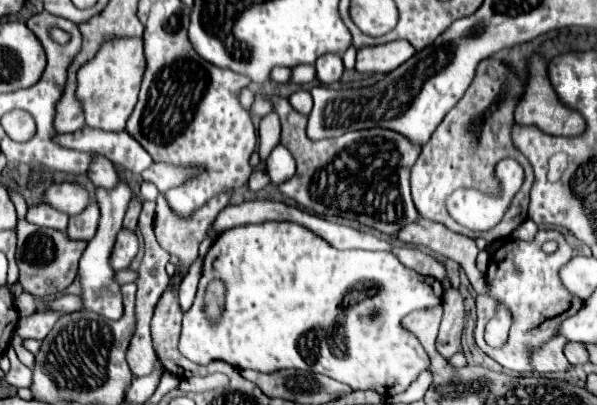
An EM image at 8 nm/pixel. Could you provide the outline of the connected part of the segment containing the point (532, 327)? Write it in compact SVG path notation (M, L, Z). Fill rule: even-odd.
M552 228L538 230L534 242L508 240L508 244L498 248L490 256L490 264L488 264L488 272L486 272L486 280L490 284L490 294L476 296L478 318L476 318L474 338L476 338L478 348L484 350L490 358L494 358L498 364L502 364L508 370L532 372L530 362L528 362L530 348L542 346L546 340L556 336L556 326L560 322L552 320L552 318L570 308L572 296L568 294L568 290L564 290L564 284L560 282L560 278L556 278L556 274L558 274L560 266L564 266L564 262L568 262L568 258L572 258L572 256L574 256L574 250L566 244L564 236ZM548 240L554 240L558 244L556 252L552 252L552 254L546 254L542 250L542 244ZM494 300L504 302L512 310L512 316L514 316L508 340L502 348L492 348L484 342L484 326L494 316Z

